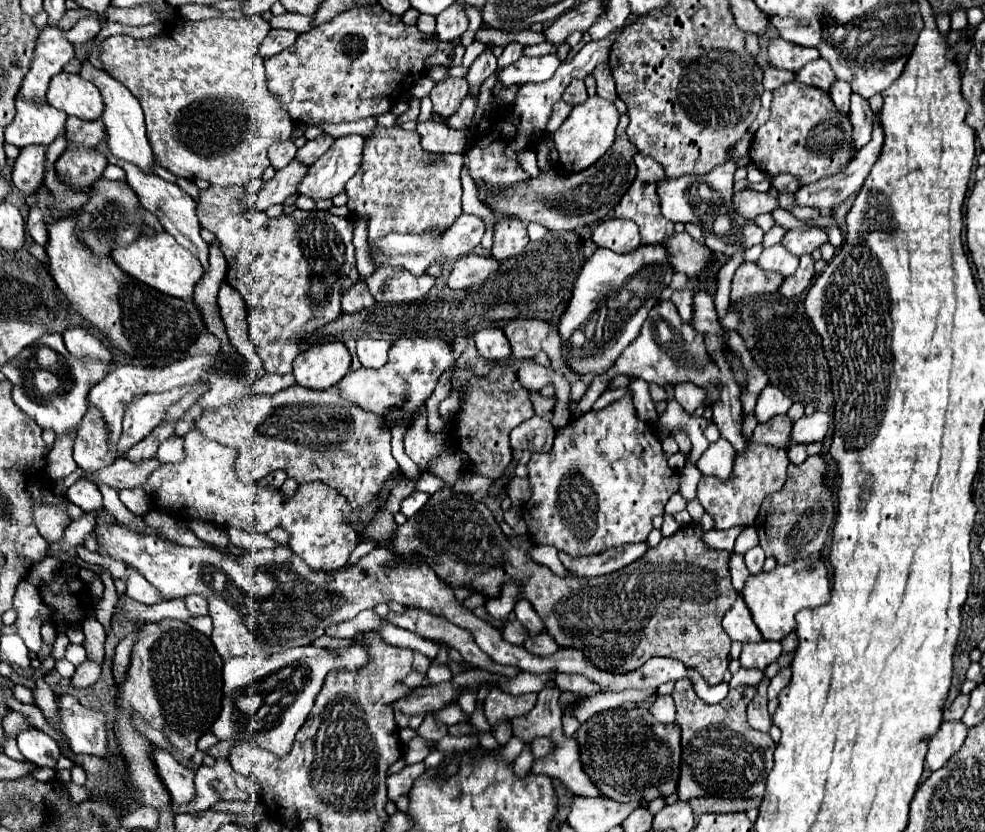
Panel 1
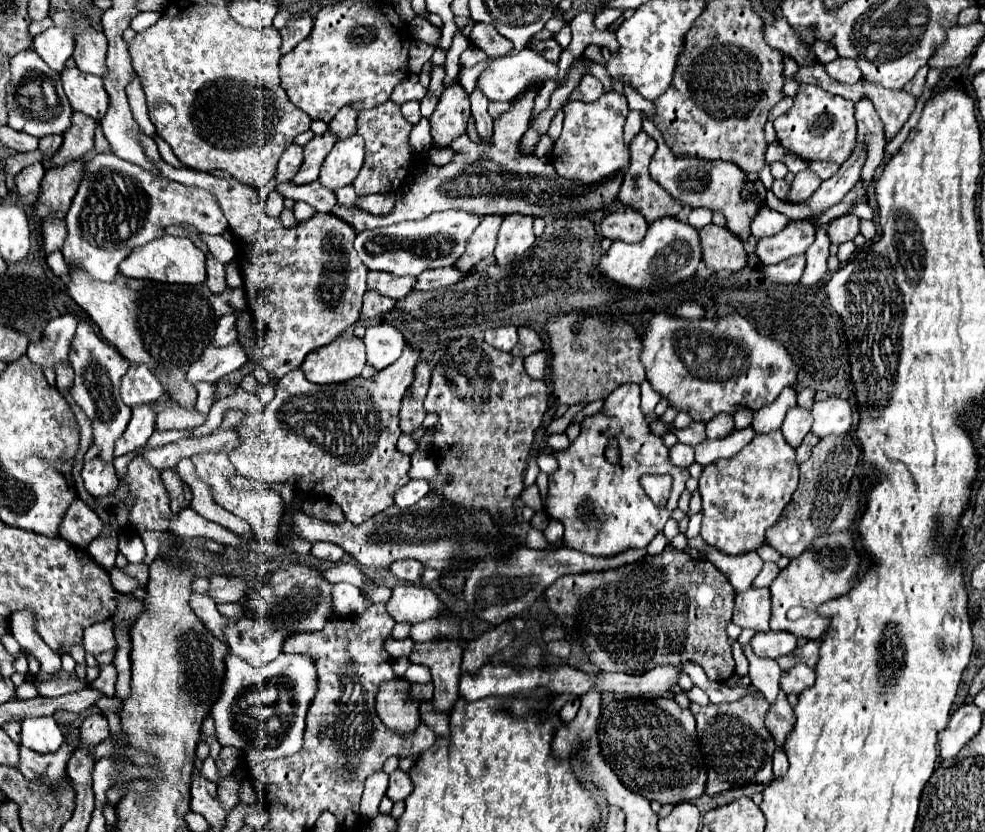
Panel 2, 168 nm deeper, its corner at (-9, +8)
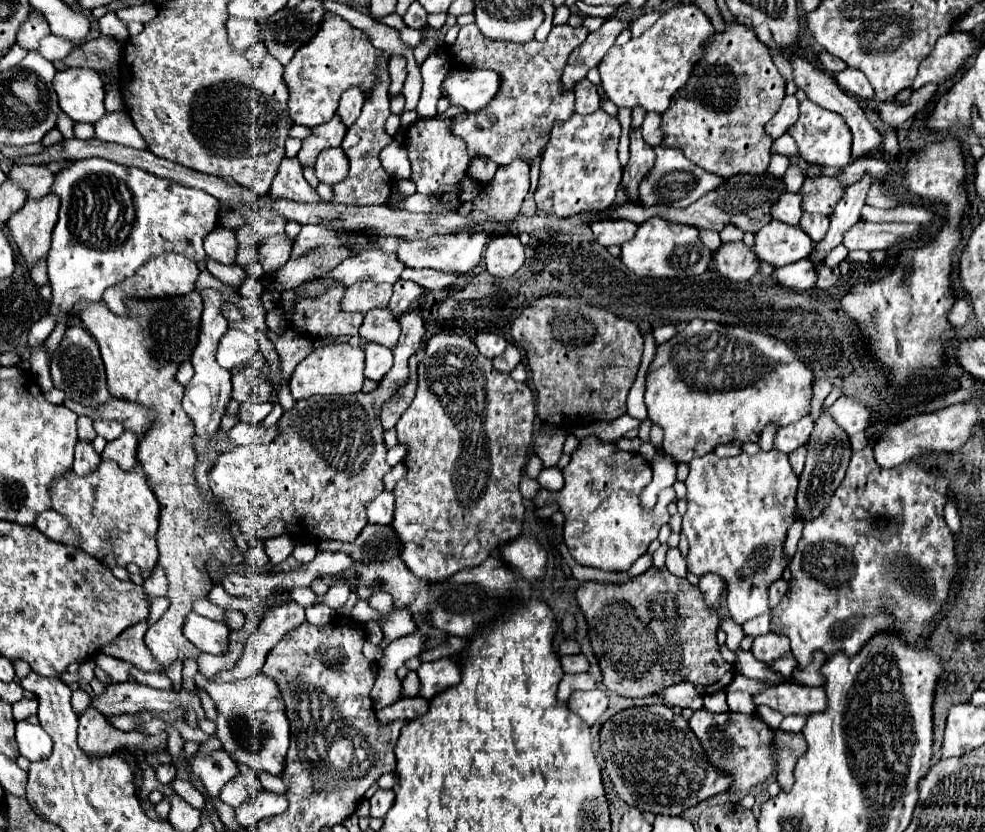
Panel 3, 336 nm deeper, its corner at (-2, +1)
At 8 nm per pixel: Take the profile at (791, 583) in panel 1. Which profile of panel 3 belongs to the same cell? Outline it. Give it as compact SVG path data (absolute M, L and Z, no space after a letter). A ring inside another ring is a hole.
M871 445L853 453L847 475L833 493L831 503L821 517L803 529L799 549L791 561L791 583L799 583L797 577L801 577L799 589L787 589L779 605L771 609L771 631L791 639L797 667L803 669L817 649L827 655L835 651L855 655L871 635L889 627L889 619L881 611L883 607L893 613L893 625L907 641L915 641L925 631L925 623L945 603L957 573L953 537L949 545L949 527L943 519L945 501L947 497L935 489L935 479L915 463L905 461L899 467L883 469L875 463Z

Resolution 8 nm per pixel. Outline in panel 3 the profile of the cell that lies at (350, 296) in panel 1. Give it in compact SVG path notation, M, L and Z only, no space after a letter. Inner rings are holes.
M385 307L385 309L371 309L371 313L365 313L363 325L359 327L359 335L365 341L373 341L373 343L381 343L389 349L393 349L393 345L399 339L399 323L397 317L393 317L393 313Z

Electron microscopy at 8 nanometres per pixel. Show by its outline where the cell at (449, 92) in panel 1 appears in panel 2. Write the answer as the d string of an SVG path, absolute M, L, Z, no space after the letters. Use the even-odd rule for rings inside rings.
M460 84L444 90L434 114L430 116L430 134L436 148L450 148L450 142L466 134L470 100Z

